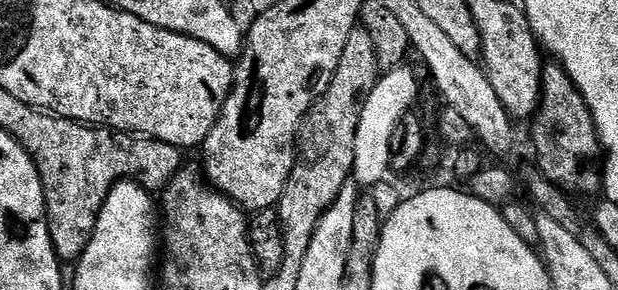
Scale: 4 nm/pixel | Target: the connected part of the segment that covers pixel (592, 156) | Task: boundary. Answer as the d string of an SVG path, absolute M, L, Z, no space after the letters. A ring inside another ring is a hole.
M559 64L544 67L540 85L540 106L530 119L532 146L536 149L534 162L549 181L569 195L597 194L602 190L602 170L598 165L601 157L600 141L586 108L586 100ZM552 65L552 66L551 66Z

